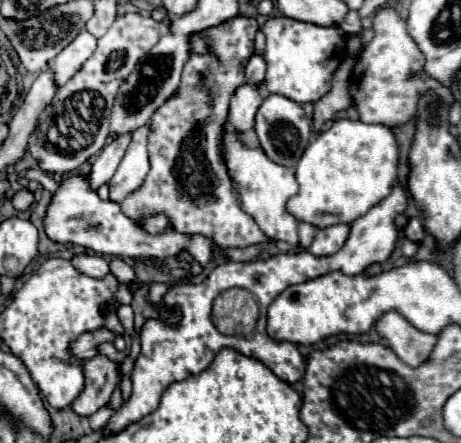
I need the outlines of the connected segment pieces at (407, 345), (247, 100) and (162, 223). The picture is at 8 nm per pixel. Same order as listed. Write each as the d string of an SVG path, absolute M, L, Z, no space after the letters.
M389 311L381 315L381 319L375 323L377 333L387 339L389 347L397 353L397 357L411 367L421 365L433 351L437 337L417 331L403 315L397 311Z
M247 83L241 85L233 99L231 99L231 107L229 107L229 127L239 133L239 135L245 135L247 131L253 129L253 119L255 119L255 113L261 105L261 95L255 87L249 87Z
M155 215L155 217L145 219L145 231L147 233L165 233L167 231L165 215Z

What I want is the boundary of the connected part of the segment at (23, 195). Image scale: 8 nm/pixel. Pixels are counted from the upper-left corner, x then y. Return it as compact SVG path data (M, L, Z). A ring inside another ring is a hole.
M21 189L21 191L17 191L17 193L13 195L11 203L13 203L13 207L15 207L17 211L27 211L27 209L35 203L35 195L33 195L29 189Z

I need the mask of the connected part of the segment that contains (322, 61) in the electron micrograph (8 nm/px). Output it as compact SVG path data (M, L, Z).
M289 17L269 19L261 31L267 37L265 47L265 89L283 95L295 103L315 103L331 87L331 77L345 53L345 33L339 27L319 27L313 23L295 21Z

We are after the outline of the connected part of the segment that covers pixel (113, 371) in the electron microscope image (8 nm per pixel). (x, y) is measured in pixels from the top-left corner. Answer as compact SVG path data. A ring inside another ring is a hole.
M95 357L83 363L83 375L85 375L85 387L71 403L71 409L81 417L89 417L97 409L109 403L115 385L121 381L121 373L119 373L119 365L113 363L97 365L97 357Z

